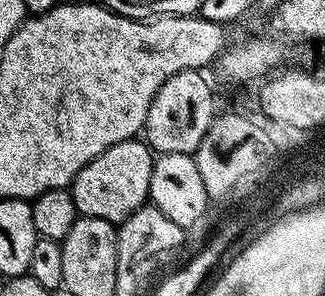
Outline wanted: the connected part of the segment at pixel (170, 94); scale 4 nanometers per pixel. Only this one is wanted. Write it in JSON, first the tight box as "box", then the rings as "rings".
{"box":[142,71,217,156],"rings":[[[182,71],[169,77],[169,81],[157,89],[142,130],[145,142],[152,152],[159,155],[181,153],[194,156],[195,150],[201,145],[201,137],[205,137],[217,114],[215,95],[203,75],[206,74],[199,71]]]}

